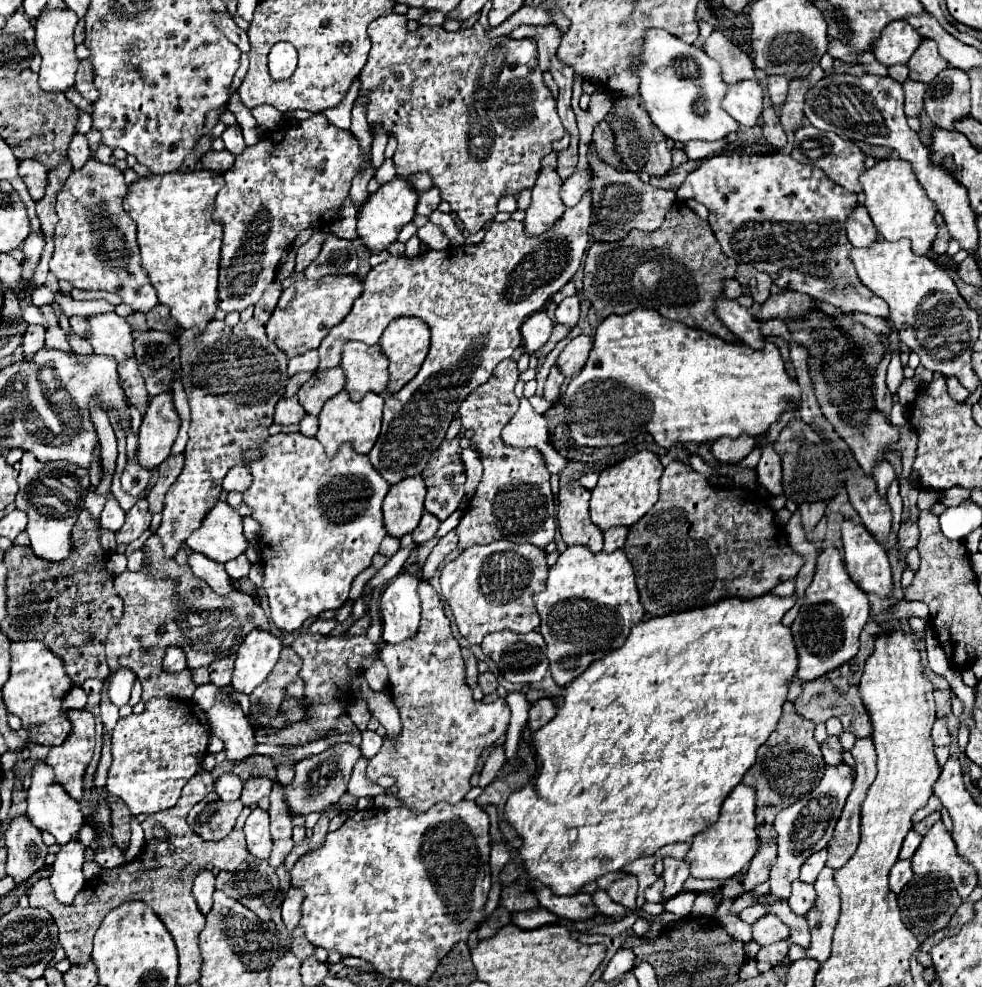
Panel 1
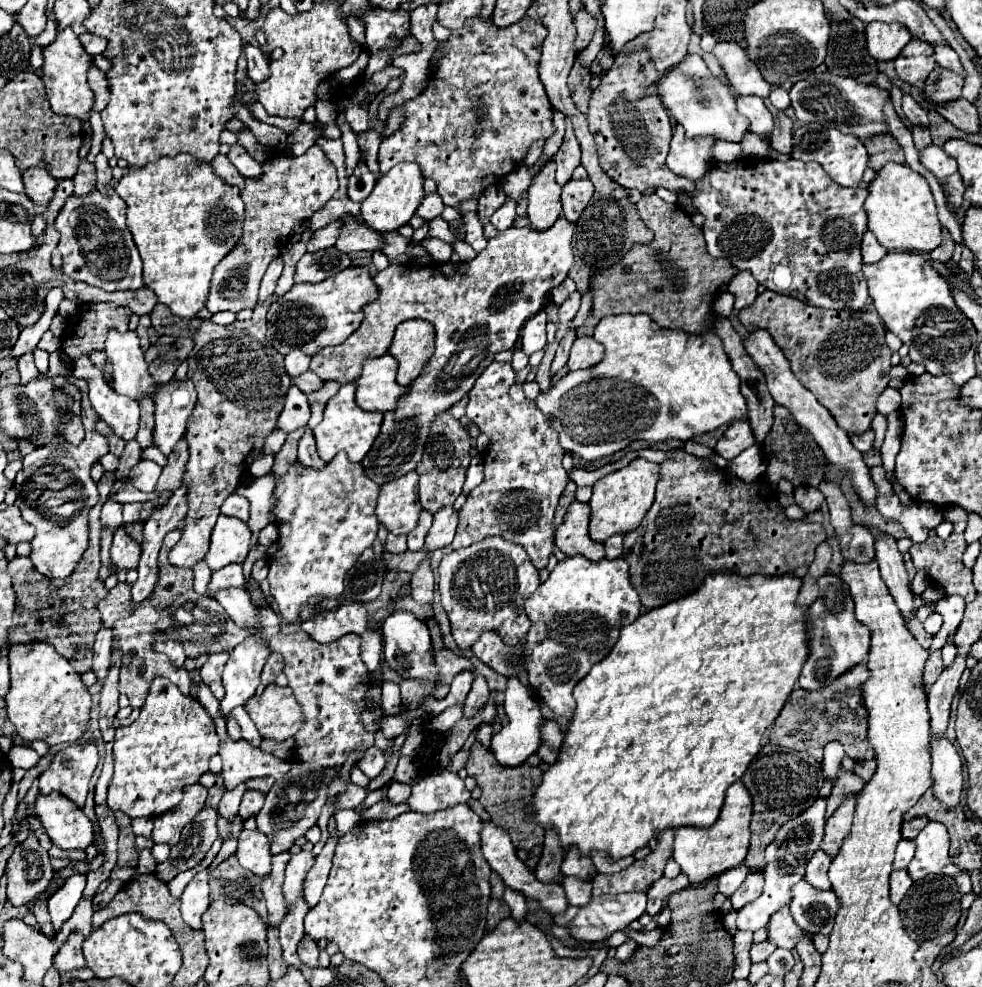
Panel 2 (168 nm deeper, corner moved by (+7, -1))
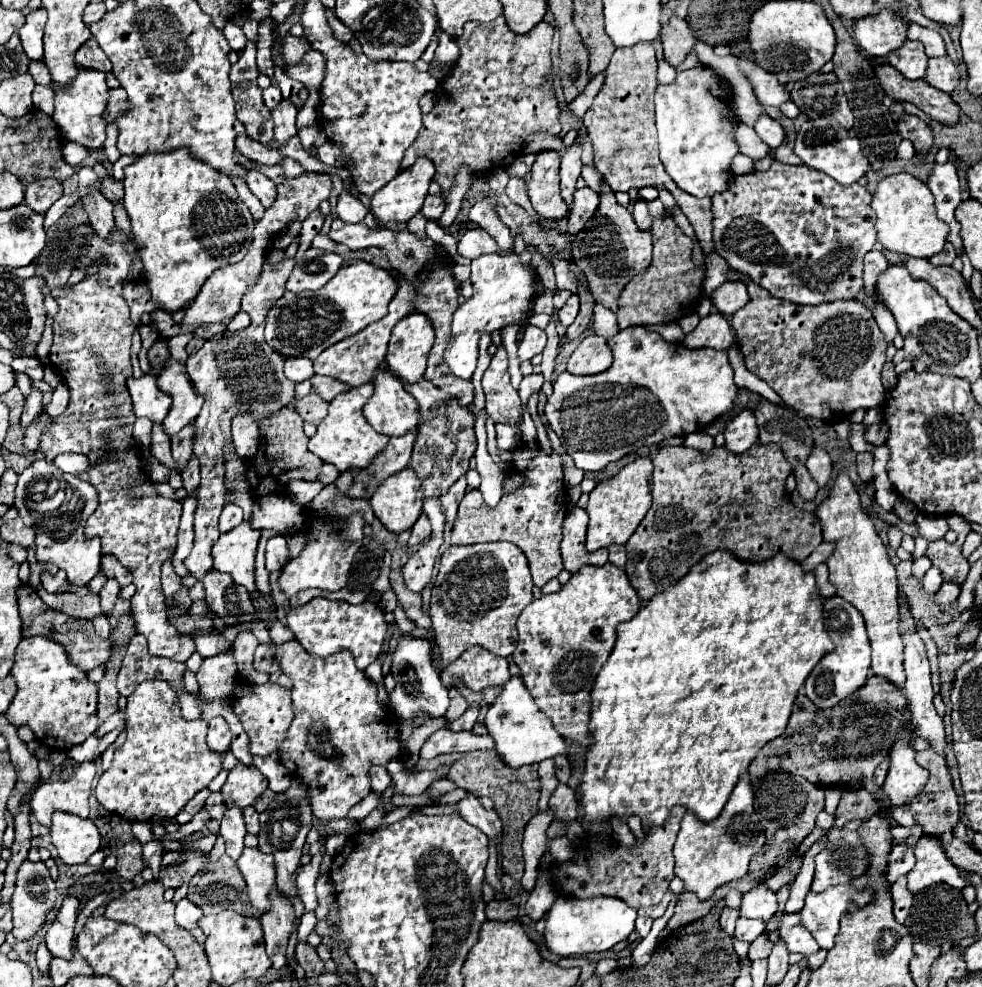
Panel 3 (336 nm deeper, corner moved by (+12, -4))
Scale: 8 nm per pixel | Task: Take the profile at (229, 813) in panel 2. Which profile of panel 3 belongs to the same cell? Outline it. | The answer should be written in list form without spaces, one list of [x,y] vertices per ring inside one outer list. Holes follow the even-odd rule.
[[[229,807],[225,809],[225,815],[221,819],[221,829],[219,829],[219,835],[225,839],[225,845],[227,845],[227,855],[231,859],[237,859],[239,853],[243,851],[245,843],[243,843],[243,837],[245,837],[245,821],[243,821],[243,815],[241,815],[241,809],[239,807]]]

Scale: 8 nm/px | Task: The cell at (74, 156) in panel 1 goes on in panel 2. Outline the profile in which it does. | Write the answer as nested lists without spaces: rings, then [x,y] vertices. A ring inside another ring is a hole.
[[[82,160],[74,176],[74,194],[88,196],[92,190],[96,190],[96,168],[88,160]]]

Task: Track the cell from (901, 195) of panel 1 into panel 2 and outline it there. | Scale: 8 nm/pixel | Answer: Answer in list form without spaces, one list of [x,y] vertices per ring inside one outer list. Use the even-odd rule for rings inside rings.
[[[888,162],[876,176],[876,180],[868,186],[870,196],[866,200],[866,212],[868,212],[868,230],[874,232],[878,242],[888,250],[888,252],[932,252],[936,246],[942,242],[942,224],[938,220],[936,204],[932,190],[926,182],[924,176],[914,172],[908,164],[894,164]]]

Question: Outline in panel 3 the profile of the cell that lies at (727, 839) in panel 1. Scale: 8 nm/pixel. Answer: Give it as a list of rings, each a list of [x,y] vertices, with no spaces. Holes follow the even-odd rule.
[[[739,781],[715,821],[703,825],[695,821],[691,813],[685,813],[673,847],[675,875],[683,881],[683,891],[691,891],[703,901],[709,899],[717,887],[743,877],[747,873],[751,855],[757,853],[761,847],[763,829],[759,831],[759,817],[753,809],[751,785],[749,781]]]

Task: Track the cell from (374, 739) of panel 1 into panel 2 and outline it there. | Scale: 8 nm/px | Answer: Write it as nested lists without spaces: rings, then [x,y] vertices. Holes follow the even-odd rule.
[[[372,746],[372,748],[368,748],[366,756],[360,760],[360,766],[358,766],[358,768],[360,768],[366,776],[376,778],[376,776],[380,776],[380,772],[384,770],[384,766],[386,766],[384,752],[382,752],[380,748]]]

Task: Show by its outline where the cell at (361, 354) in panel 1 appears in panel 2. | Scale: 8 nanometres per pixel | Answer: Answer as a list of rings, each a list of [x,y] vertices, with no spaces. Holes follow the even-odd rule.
[[[390,354],[366,360],[362,376],[356,380],[356,404],[382,414],[396,410],[398,400],[408,392],[408,388],[396,384],[396,370],[398,362]]]

